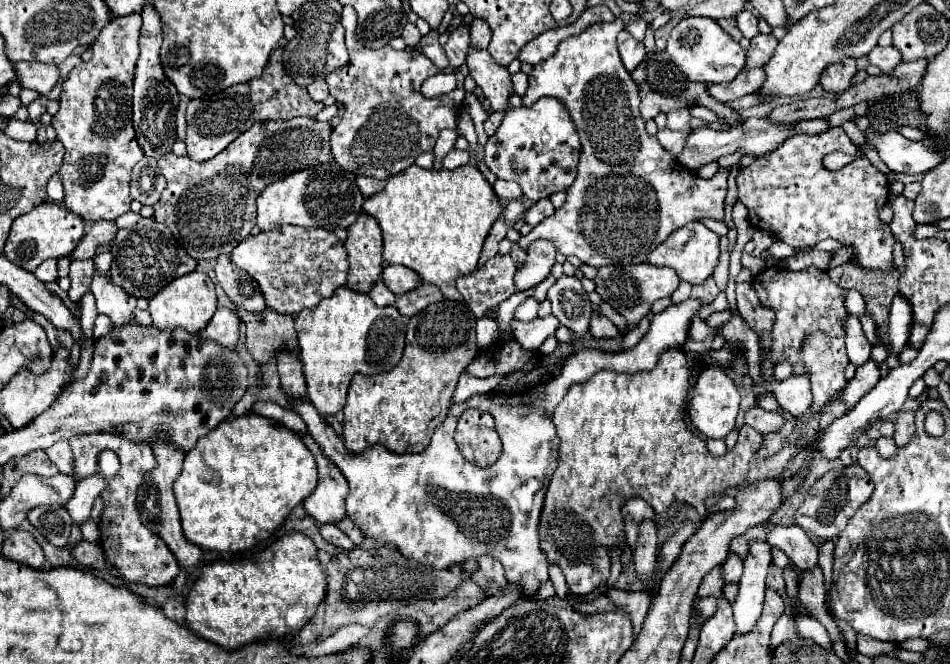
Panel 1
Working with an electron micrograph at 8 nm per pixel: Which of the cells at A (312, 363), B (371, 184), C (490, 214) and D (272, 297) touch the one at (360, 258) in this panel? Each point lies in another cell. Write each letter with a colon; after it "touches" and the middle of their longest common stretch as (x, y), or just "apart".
A: touches (355, 290)
B: apart
C: touches (381, 233)
D: touches (348, 263)

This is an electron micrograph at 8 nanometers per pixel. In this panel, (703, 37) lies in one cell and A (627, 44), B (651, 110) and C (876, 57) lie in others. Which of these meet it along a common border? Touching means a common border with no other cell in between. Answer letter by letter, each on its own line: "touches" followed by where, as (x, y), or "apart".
A: apart
B: touches (682, 70)
C: apart

